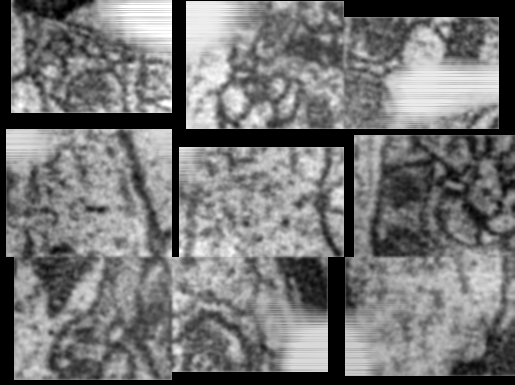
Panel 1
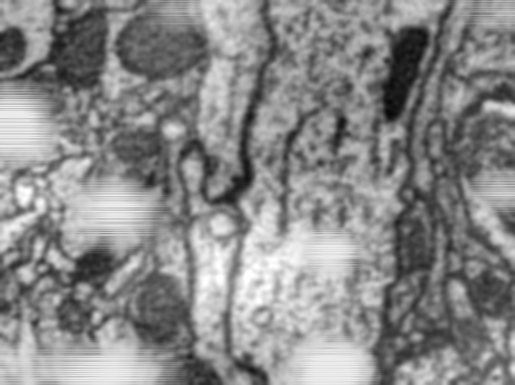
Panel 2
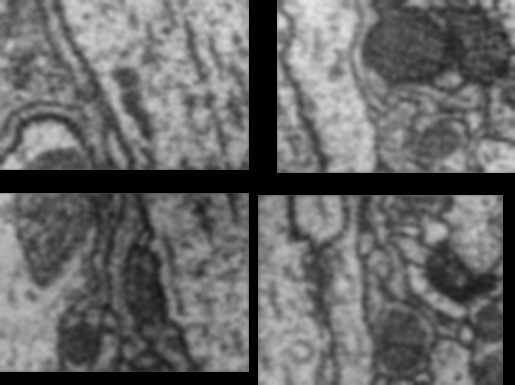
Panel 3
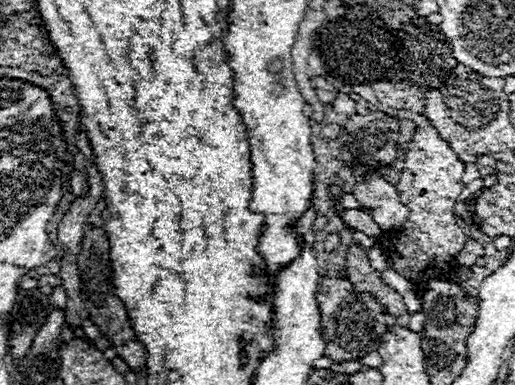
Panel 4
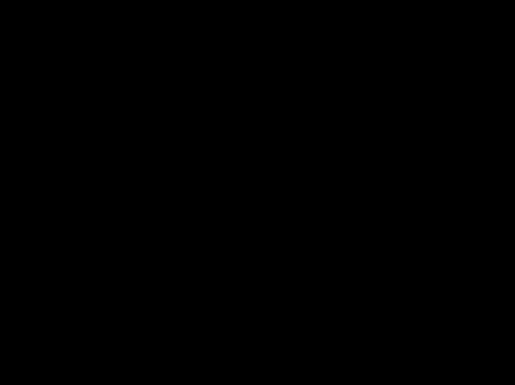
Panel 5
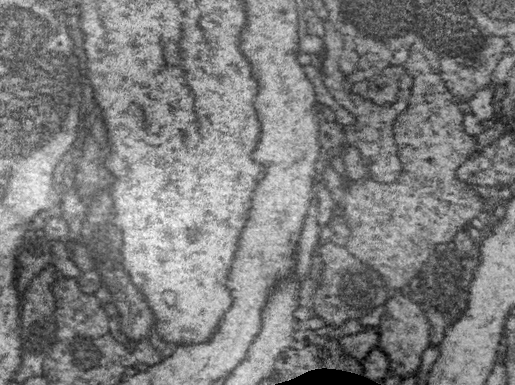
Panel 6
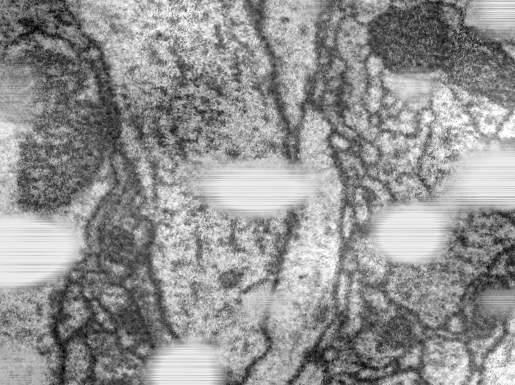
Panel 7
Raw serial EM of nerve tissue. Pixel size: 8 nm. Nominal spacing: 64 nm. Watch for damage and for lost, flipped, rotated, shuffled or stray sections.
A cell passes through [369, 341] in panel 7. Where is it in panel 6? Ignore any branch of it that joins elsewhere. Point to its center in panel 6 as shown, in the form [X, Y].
[349, 291]

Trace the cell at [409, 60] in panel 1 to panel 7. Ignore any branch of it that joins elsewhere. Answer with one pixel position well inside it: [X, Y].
[447, 365]

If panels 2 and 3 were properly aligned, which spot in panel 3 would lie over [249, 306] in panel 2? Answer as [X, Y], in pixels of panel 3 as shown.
[313, 341]

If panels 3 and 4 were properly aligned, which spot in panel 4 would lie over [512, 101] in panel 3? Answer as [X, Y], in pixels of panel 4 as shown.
[450, 108]

